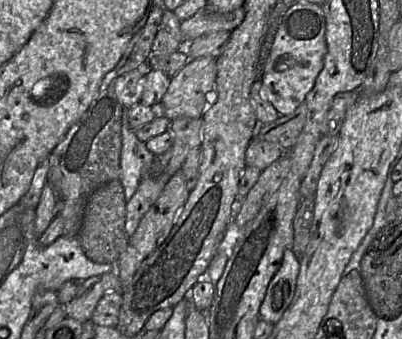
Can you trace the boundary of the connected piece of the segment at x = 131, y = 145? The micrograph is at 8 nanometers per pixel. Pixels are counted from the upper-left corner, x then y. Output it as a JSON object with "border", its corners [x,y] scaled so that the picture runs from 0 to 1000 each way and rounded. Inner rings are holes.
{"border":[[[308,324],[303,345],[303,437],[299,454],[296,534],[308,555],[313,602],[336,572],[356,504],[388,469],[363,425],[348,416],[321,375],[318,324]]]}

